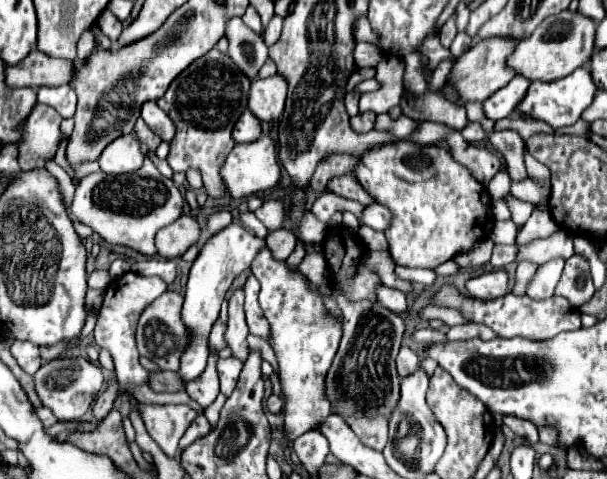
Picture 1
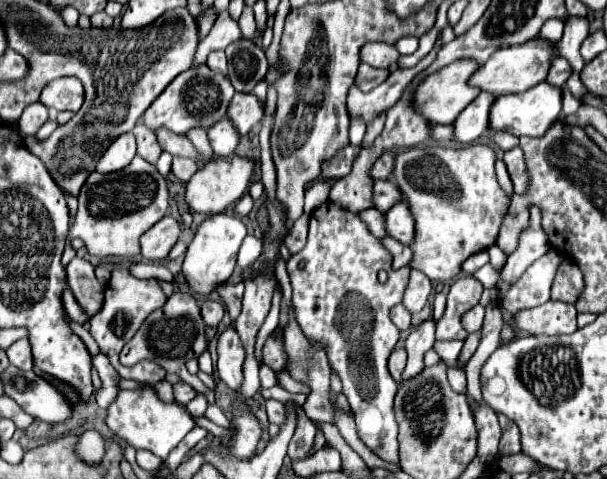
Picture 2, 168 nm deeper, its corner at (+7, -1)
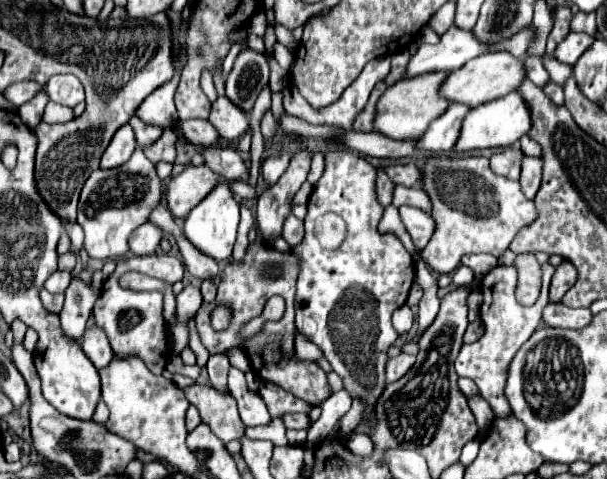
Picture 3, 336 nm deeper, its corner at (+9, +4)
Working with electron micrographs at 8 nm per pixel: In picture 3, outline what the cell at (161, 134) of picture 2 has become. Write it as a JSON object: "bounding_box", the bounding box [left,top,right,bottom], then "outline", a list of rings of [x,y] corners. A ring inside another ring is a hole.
{"bounding_box":[203,147,249,181],"outline":[[[211,147],[211,149],[203,151],[203,157],[207,159],[207,165],[227,181],[237,181],[237,179],[249,177],[249,167],[235,149]]]}

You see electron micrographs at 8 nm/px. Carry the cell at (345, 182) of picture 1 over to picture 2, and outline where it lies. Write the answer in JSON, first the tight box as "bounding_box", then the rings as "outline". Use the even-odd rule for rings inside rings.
{"bounding_box":[373,180,403,212],"outline":[[[373,180],[373,202],[379,212],[387,212],[395,202],[401,202],[403,196],[397,186],[389,180]]]}

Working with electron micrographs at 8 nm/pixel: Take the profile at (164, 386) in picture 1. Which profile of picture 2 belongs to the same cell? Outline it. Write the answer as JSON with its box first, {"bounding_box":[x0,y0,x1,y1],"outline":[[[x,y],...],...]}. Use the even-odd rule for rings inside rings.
{"bounding_box":[173,382,197,404],"outline":[[[177,382],[177,384],[173,384],[173,392],[175,392],[175,398],[181,402],[181,404],[187,404],[197,392],[189,386],[189,384],[185,384],[185,382]]]}

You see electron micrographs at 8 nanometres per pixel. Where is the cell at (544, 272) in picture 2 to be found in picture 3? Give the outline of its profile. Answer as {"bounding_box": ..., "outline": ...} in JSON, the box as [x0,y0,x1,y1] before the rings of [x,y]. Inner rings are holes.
{"bounding_box":[455,265,555,417],"outline":[[[497,265],[493,267],[479,283],[479,289],[483,293],[483,305],[481,305],[481,321],[485,325],[485,333],[479,341],[471,345],[463,345],[459,351],[459,357],[455,361],[455,369],[459,377],[469,377],[477,383],[481,395],[487,399],[491,409],[495,411],[495,417],[509,417],[509,401],[505,397],[505,381],[507,381],[507,369],[509,361],[515,357],[517,349],[533,335],[533,331],[541,323],[543,307],[549,303],[549,283],[555,273],[553,265],[543,265],[543,289],[539,295],[539,301],[533,307],[517,305],[515,299],[515,281],[517,281],[517,269],[511,265]]]}

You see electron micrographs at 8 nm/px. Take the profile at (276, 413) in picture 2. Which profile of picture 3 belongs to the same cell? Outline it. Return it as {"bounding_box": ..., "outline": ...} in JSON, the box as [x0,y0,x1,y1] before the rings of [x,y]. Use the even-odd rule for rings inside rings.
{"bounding_box":[283,413,311,429],"outline":[[[289,413],[289,415],[283,415],[283,421],[287,429],[309,429],[311,427],[311,419],[307,413]]]}

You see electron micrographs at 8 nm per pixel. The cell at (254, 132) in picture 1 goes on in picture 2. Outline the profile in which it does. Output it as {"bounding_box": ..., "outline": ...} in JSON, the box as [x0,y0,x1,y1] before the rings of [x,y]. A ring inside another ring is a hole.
{"bounding_box":[209,118,241,156],"outline":[[[223,118],[221,122],[217,122],[215,126],[209,128],[209,142],[211,142],[217,156],[235,154],[235,148],[239,144],[239,140],[241,140],[241,136],[235,130],[235,126],[231,126],[229,118]]]}

